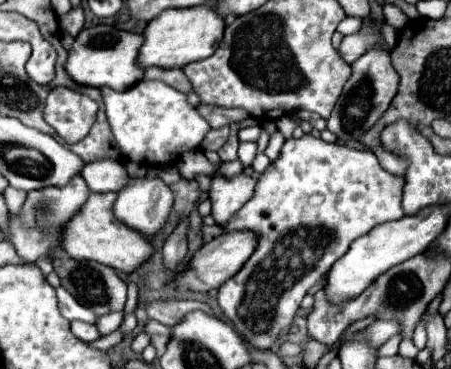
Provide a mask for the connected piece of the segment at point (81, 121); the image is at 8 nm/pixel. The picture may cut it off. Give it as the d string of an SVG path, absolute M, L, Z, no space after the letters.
M64 86L50 90L44 106L44 120L58 132L64 142L80 142L96 120L98 104Z

